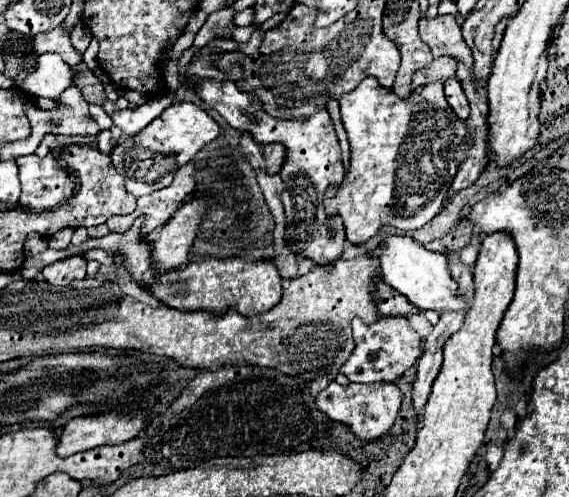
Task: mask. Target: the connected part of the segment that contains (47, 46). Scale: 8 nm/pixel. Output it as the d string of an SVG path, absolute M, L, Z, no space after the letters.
M59 24L57 28L53 28L51 32L45 32L45 34L35 36L35 52L37 54L59 52L69 66L75 66L75 64L83 62L81 54L77 54L73 50L73 44L69 40L69 30L63 24Z

